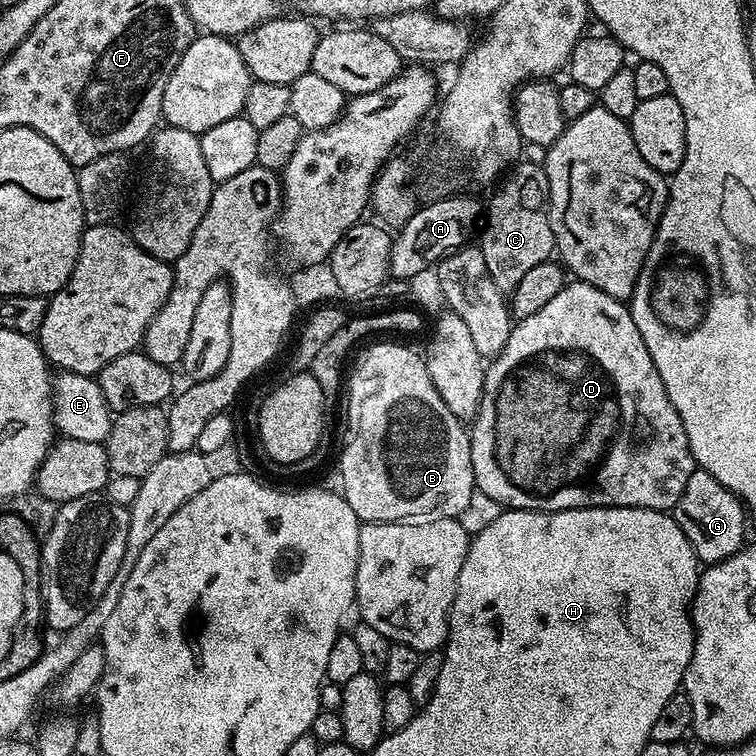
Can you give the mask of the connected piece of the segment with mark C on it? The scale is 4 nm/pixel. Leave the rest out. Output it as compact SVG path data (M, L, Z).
M519 161L511 172L505 177L506 182L495 194L490 208L486 210L484 223L478 238L478 247L486 261L487 272L500 292L511 294L522 282L523 276L534 266L540 265L542 261L549 259L555 251L556 239L553 227L549 222L549 178L543 164Z

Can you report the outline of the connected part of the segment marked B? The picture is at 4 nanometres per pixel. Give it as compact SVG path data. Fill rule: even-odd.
M372 344L365 352L355 353L356 361L352 364L352 377L347 377L346 394L348 390L348 429L344 432L344 449L340 452L340 484L344 501L354 510L354 514L362 522L369 524L395 524L397 522L412 522L417 518L446 520L458 518L462 510L470 503L470 494L477 491L472 465L472 437L465 421L450 414L446 402L442 402L442 394L434 386L428 373L425 357L420 356L412 348L404 344Z

